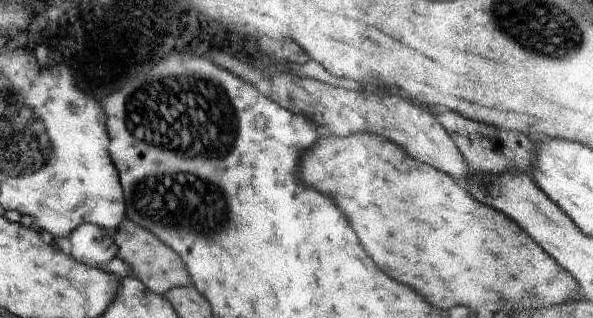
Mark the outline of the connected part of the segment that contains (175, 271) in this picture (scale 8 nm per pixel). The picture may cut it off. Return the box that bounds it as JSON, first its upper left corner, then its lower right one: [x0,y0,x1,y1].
[111,218,193,296]

